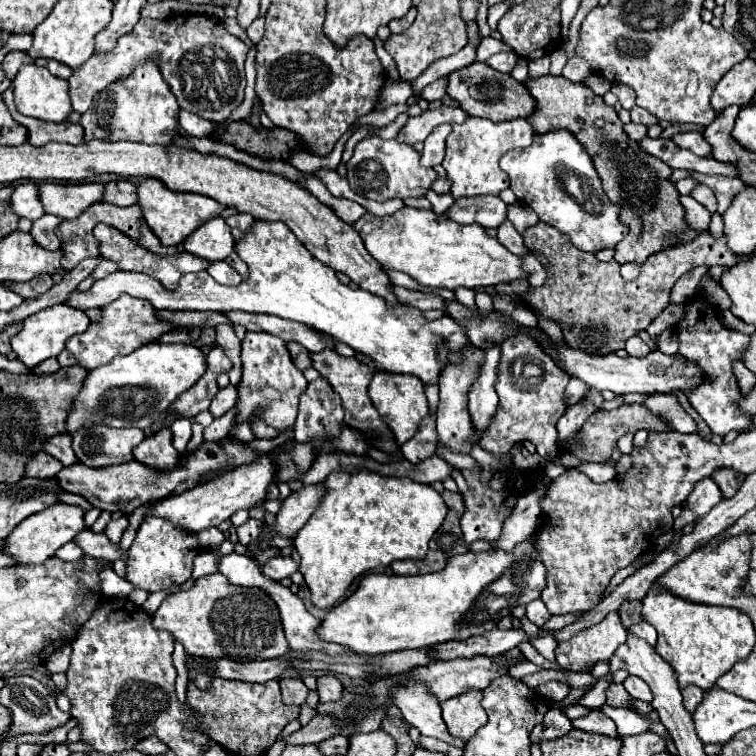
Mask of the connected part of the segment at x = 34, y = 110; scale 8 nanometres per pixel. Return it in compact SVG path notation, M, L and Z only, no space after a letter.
M27 63L13 79L19 113L41 121L65 121L71 113L67 81L53 77L45 67Z

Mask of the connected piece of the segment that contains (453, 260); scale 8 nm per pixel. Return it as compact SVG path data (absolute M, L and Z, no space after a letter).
M405 207L389 217L365 213L353 223L353 227L361 235L365 249L385 269L407 273L427 289L473 289L527 277L521 269L521 257L509 253L477 223L459 225L443 215L435 215L433 211Z

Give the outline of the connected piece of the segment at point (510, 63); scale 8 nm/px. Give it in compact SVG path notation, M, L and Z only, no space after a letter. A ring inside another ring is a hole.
M503 51L503 53L497 53L497 55L489 57L487 63L489 63L493 69L501 71L501 73L511 73L511 69L517 65L517 59L519 59L519 57L517 57L513 51Z

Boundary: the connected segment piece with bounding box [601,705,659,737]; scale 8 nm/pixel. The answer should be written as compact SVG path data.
M601 707L601 711L611 717L617 723L617 733L623 735L637 735L637 733L645 733L649 731L651 723L659 723L659 713L653 709L647 715L639 715L631 709L623 709L623 707Z

